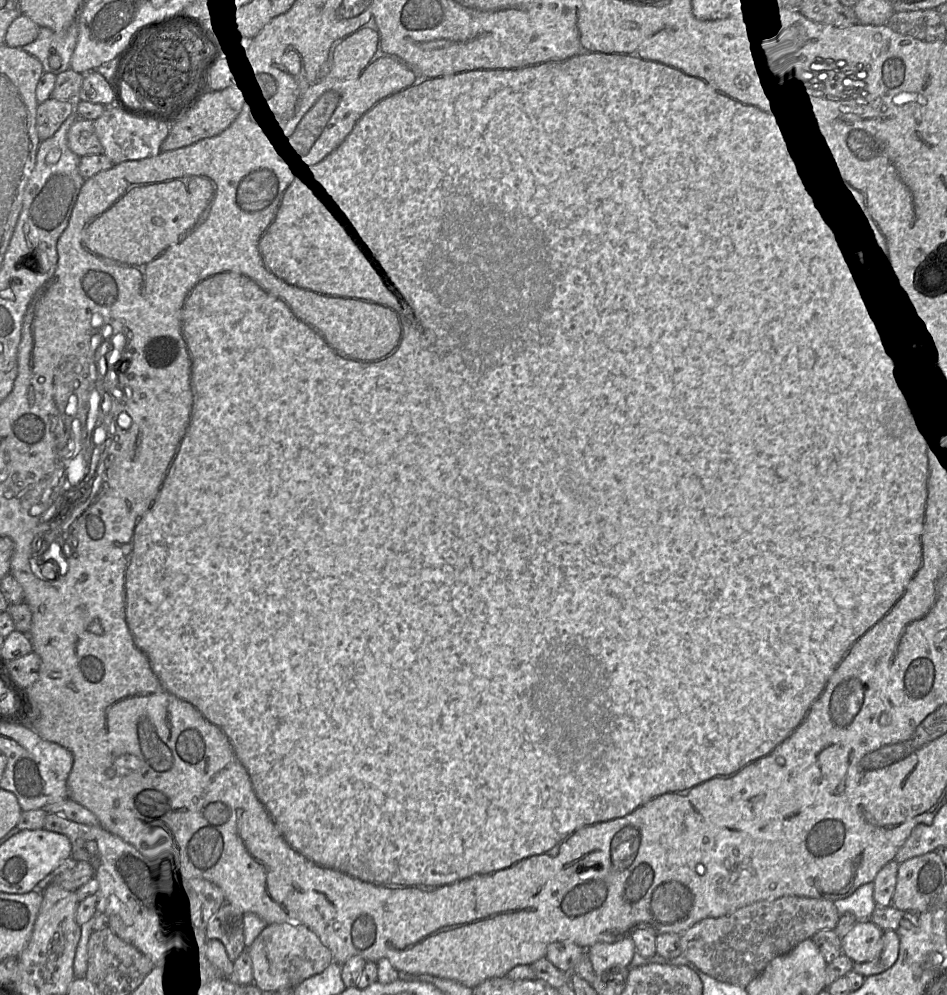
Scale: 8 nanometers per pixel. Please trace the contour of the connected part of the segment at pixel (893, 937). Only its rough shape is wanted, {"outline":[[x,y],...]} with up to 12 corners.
{"outline":[[896,931],[883,932],[882,948],[871,961],[854,963],[864,977],[894,965],[900,949]]}

